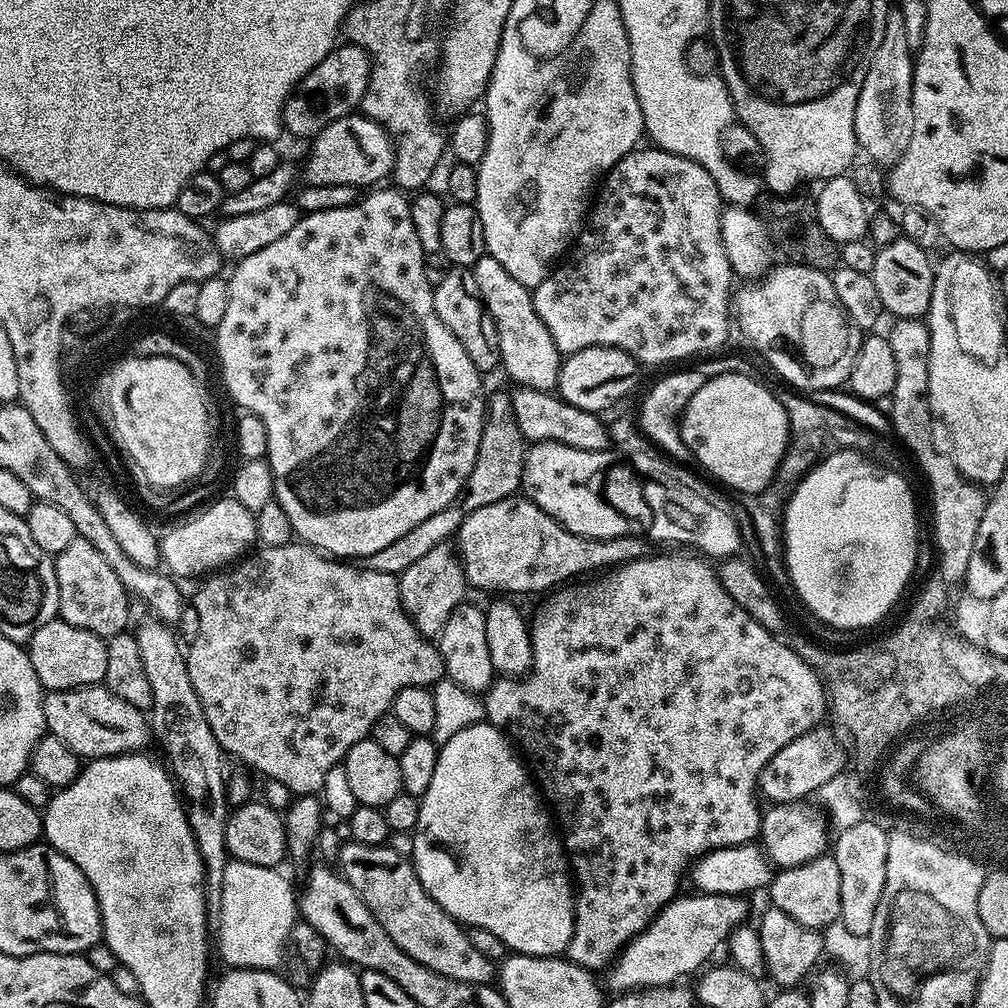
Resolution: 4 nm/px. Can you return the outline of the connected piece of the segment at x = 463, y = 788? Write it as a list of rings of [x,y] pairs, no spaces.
[[[485,722],[458,730],[454,738],[439,745],[439,750],[434,778],[426,794],[419,797],[420,813],[410,857],[426,894],[460,925],[490,930],[513,953],[521,956],[567,953],[576,921],[574,876],[561,833],[513,741],[501,729]]]

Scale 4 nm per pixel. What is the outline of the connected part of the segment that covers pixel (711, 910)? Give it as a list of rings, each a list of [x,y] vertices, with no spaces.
[[[709,892],[684,895],[677,895],[675,900],[671,900],[608,965],[606,988],[609,993],[666,988],[683,981],[680,979],[691,972],[699,973],[719,950],[720,943],[748,916],[749,901],[743,896]]]

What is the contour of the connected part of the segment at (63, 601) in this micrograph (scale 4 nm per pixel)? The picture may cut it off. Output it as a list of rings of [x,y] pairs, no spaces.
[[[76,539],[66,550],[55,553],[56,581],[58,582],[59,619],[70,626],[90,630],[95,636],[105,638],[125,631],[128,624],[128,600],[130,593],[122,586],[118,574],[90,542]]]

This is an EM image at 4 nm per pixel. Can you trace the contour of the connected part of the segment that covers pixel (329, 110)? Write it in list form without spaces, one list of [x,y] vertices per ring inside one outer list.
[[[351,42],[341,43],[333,48],[306,78],[302,78],[296,89],[292,91],[284,104],[282,128],[292,136],[308,136],[315,138],[330,122],[338,122],[338,118],[353,115],[359,109],[362,98],[366,94],[366,86],[370,82],[372,60],[362,46]]]

